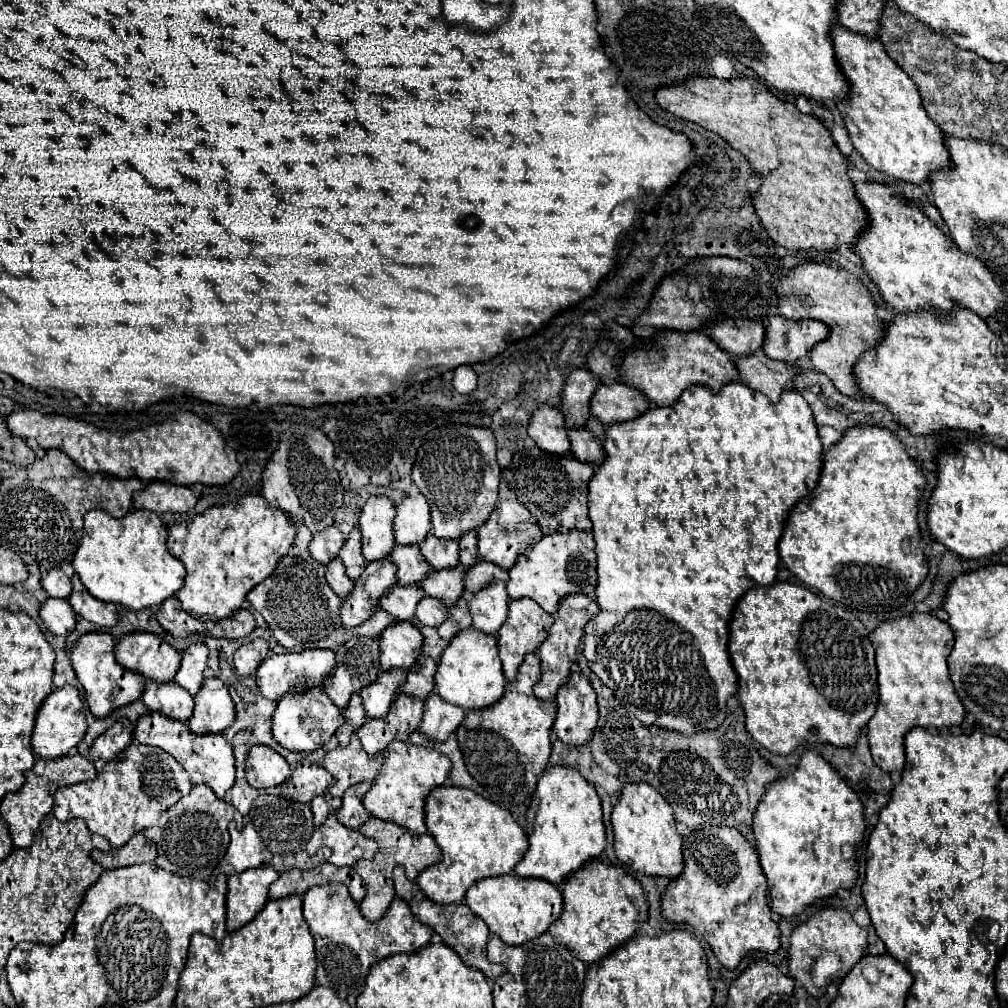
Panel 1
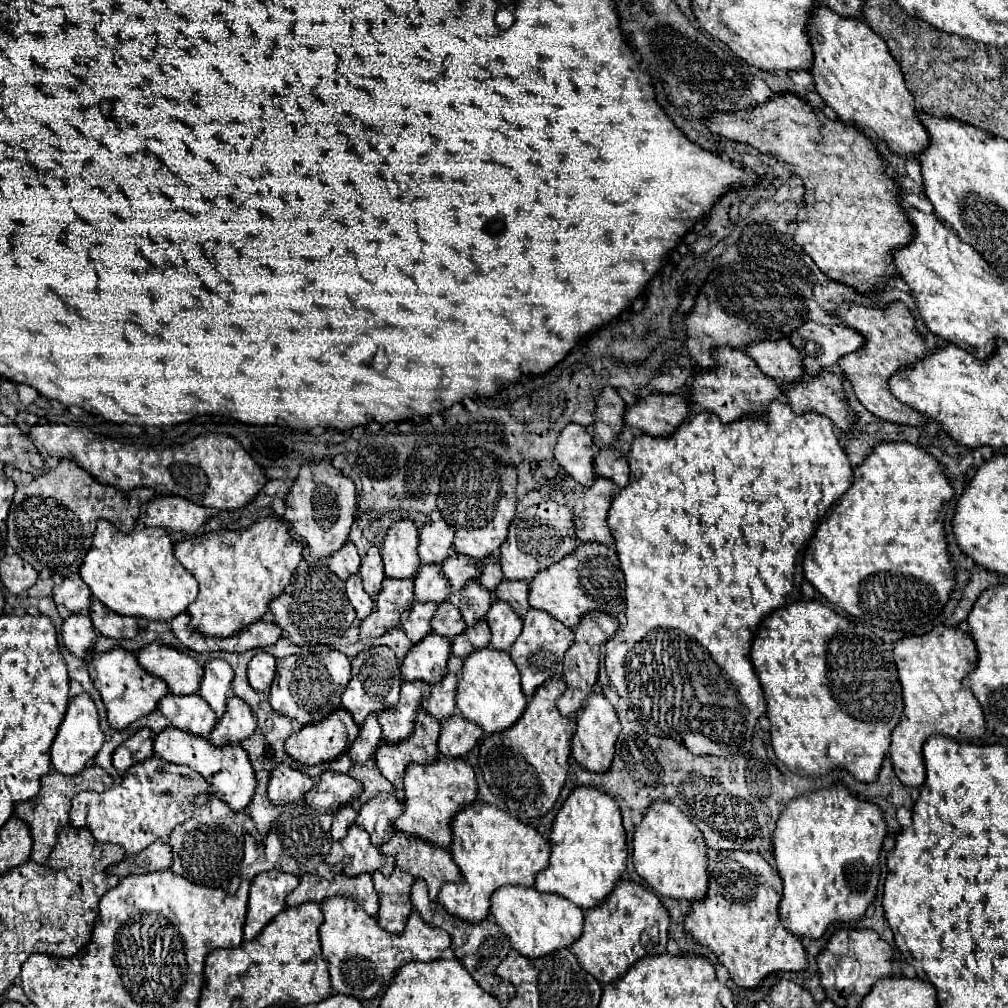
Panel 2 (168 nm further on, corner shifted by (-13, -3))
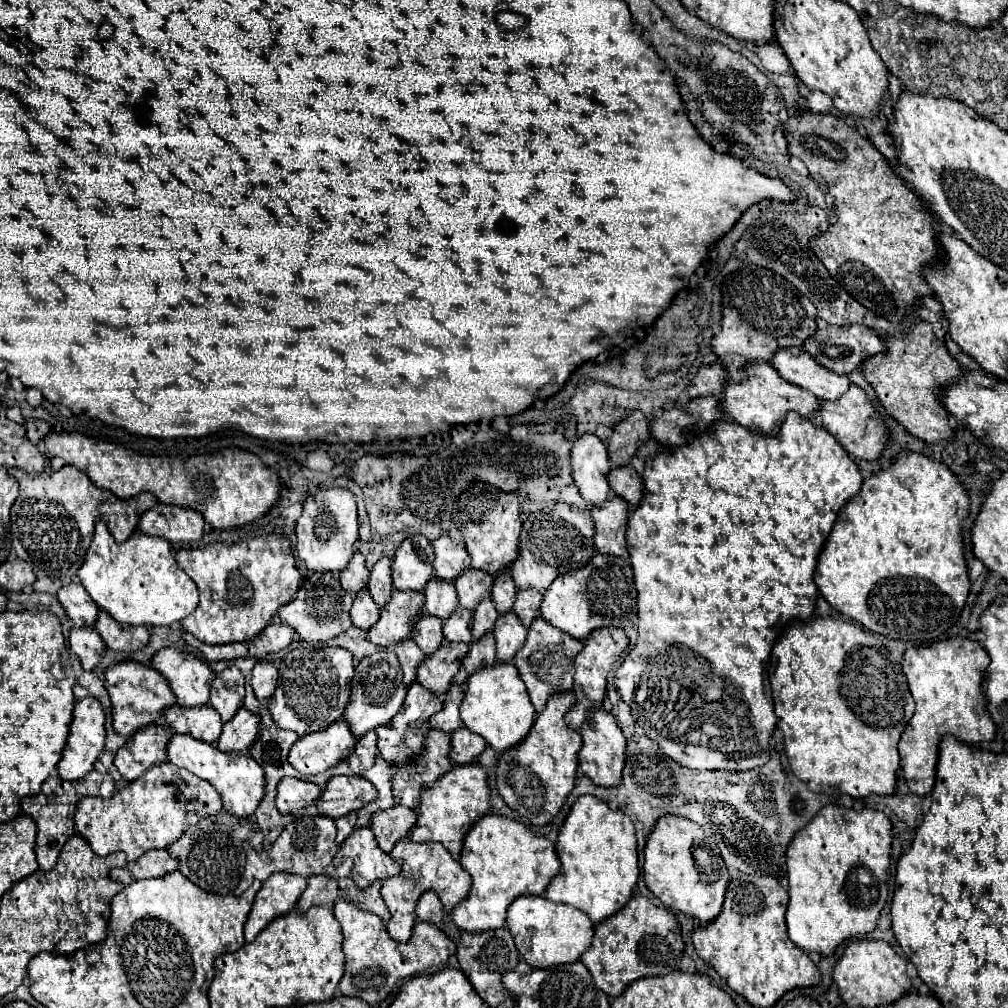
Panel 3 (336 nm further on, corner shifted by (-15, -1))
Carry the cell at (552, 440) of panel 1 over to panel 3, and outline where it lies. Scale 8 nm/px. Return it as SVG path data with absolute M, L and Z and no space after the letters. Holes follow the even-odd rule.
M585 433L575 441L571 449L571 469L573 481L589 505L601 503L609 497L609 455L607 445L597 435Z

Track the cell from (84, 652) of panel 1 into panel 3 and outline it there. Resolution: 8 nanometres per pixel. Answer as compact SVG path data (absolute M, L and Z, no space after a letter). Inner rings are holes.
M119 661L105 669L105 689L113 705L113 729L119 735L133 735L139 727L155 723L165 707L177 703L167 679L153 667L137 661Z

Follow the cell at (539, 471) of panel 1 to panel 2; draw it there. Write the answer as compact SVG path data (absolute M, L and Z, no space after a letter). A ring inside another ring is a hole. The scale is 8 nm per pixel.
M559 471L553 481L547 481L547 485L551 487L551 499L561 503L561 505L567 505L575 513L575 535L577 535L579 541L613 545L613 535L611 535L609 527L607 527L607 511L611 507L613 495L617 495L621 491L613 481L595 477L593 487L581 487L573 477Z

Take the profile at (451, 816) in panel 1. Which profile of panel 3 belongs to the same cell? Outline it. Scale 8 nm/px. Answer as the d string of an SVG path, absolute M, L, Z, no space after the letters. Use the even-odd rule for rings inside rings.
M487 813L469 829L459 863L471 875L473 885L467 897L451 911L459 929L479 933L505 925L507 905L519 895L543 895L551 877L561 869L555 845L539 837L527 825L503 815Z

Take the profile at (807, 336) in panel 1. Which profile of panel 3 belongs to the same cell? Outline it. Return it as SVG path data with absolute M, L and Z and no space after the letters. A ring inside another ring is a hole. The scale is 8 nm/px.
M829 325L825 329L817 329L807 341L805 341L805 351L823 367L831 369L833 373L845 375L851 373L855 367L861 365L861 361L873 353L881 353L885 351L885 343L879 335L875 335L873 329L863 327L863 325L845 325L845 327L837 327L837 325Z

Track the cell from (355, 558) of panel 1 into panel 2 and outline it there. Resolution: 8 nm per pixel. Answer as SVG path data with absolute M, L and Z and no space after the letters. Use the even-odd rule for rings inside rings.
M371 547L371 551L365 555L363 563L361 563L361 571L359 571L361 579L363 579L363 587L365 591L375 597L381 591L381 583L385 579L383 575L383 559L379 555L377 547Z

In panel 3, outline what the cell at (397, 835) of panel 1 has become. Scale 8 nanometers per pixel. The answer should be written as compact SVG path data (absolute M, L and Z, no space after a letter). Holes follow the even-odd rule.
M403 839L403 841L395 843L389 857L401 859L401 863L403 863L401 873L395 877L383 879L383 887L381 887L381 895L389 907L389 913L391 913L391 919L387 923L387 931L395 941L401 941L401 943L409 941L411 929L417 919L415 905L417 905L423 891L427 891L427 889L435 891L439 895L445 911L451 911L453 905L457 905L471 889L471 875L439 843L413 843L411 839Z

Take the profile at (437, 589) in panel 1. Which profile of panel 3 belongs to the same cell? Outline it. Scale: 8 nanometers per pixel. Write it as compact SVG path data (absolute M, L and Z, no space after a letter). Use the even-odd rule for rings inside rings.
M491 599L481 601L481 603L477 605L477 609L473 611L473 627L471 627L473 639L479 639L479 637L485 635L487 631L491 631L497 617L499 617L499 613L497 613L497 609L495 609L495 603L493 603Z

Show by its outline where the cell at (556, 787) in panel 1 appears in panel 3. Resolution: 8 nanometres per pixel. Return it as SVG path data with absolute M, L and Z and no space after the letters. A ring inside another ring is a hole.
M595 795L579 797L559 831L557 855L561 873L555 875L545 889L545 897L553 903L573 905L585 911L593 923L599 923L631 899L639 879L637 839L633 821L623 811L613 811Z

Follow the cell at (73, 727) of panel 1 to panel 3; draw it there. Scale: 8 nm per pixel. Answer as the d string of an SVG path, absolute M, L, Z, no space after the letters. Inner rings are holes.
M87 697L77 701L75 709L73 709L73 721L69 727L69 737L61 755L61 761L57 763L57 773L59 777L67 779L67 781L75 781L85 777L91 769L95 759L103 753L105 749L105 713L103 713L103 705L95 699L95 697Z

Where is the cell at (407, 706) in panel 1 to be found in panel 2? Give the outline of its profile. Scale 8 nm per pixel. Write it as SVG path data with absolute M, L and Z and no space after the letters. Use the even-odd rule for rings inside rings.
M423 711L419 713L417 727L409 739L403 739L397 747L389 747L385 741L381 741L381 747L375 753L377 765L385 779L397 789L403 789L403 777L405 769L411 763L419 765L429 765L437 761L439 749L437 749L437 739L439 739L439 723L437 719L425 715Z

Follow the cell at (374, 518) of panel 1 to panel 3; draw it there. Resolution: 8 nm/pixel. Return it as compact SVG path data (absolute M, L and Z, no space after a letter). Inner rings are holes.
M409 535L401 541L391 563L393 587L407 591L423 591L425 583L433 577L433 547L423 535Z

